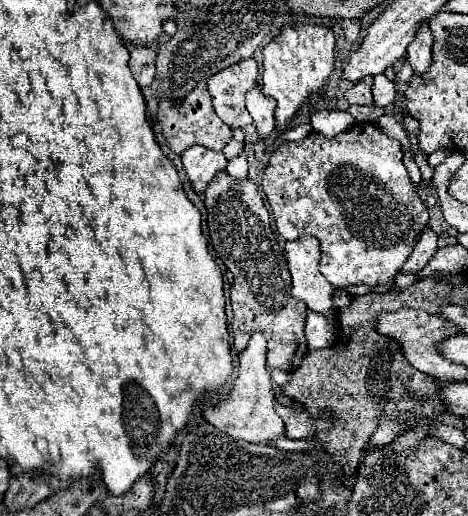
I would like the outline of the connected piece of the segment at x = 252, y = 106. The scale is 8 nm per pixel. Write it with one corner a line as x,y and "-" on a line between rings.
257,85
247,91
245,99
247,99
247,111
251,113
251,117
253,117
255,125
257,125
259,137
261,139
269,137
271,131
275,129
275,117
273,117
273,113
275,113
275,101
269,99
269,97
265,97
263,91

